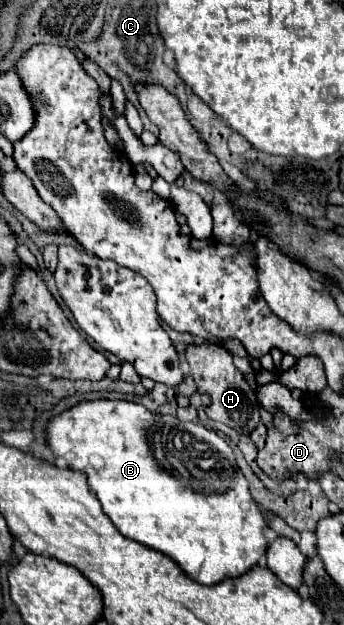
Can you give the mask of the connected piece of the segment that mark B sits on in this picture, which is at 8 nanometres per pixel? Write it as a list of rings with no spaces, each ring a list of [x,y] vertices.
[[[98,399],[98,401],[78,403],[70,411],[64,411],[62,415],[54,417],[48,423],[48,441],[50,441],[50,449],[52,449],[52,453],[56,457],[64,457],[64,455],[70,453],[72,455],[70,467],[72,469],[78,469],[78,471],[84,471],[88,475],[90,489],[94,491],[94,495],[102,503],[104,513],[110,517],[110,521],[114,523],[114,527],[120,533],[124,533],[126,537],[130,537],[130,539],[134,539],[134,541],[138,541],[138,543],[142,543],[142,545],[146,545],[150,549],[156,549],[156,551],[168,555],[174,561],[178,561],[178,567],[182,567],[182,571],[190,579],[194,579],[194,581],[198,581],[202,585],[216,585],[216,583],[224,581],[226,577],[238,577],[238,575],[250,571],[252,567],[256,567],[260,563],[262,555],[266,553],[266,549],[268,549],[268,541],[264,537],[264,529],[268,527],[266,517],[264,517],[262,509],[256,505],[256,501],[252,499],[252,495],[248,491],[248,481],[242,475],[240,467],[236,465],[234,453],[228,447],[228,443],[220,435],[216,435],[214,431],[206,429],[204,425],[200,425],[196,421],[182,423],[178,417],[172,417],[172,415],[150,413],[146,407],[142,407],[138,403],[130,403],[130,401],[106,401],[106,399]]]

